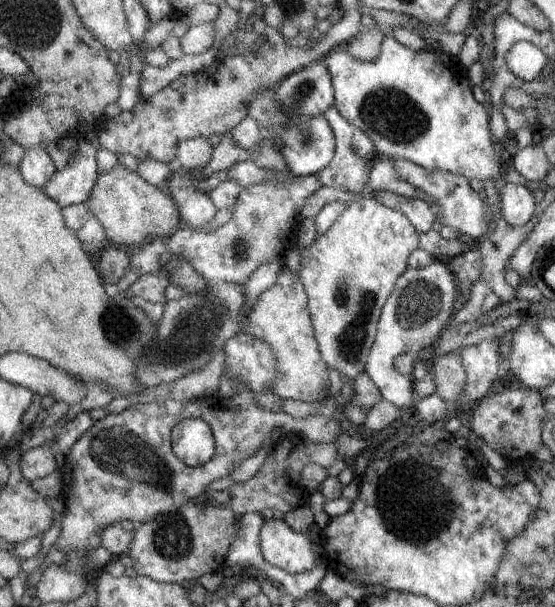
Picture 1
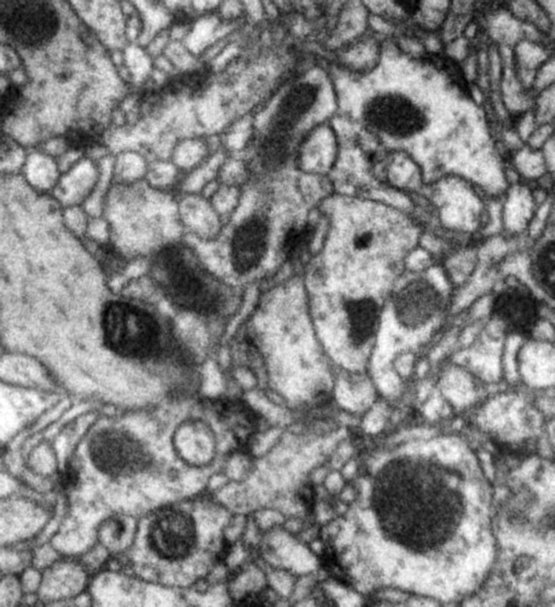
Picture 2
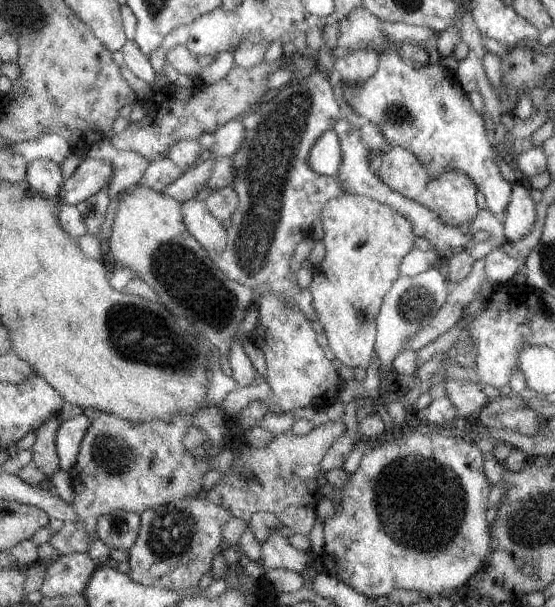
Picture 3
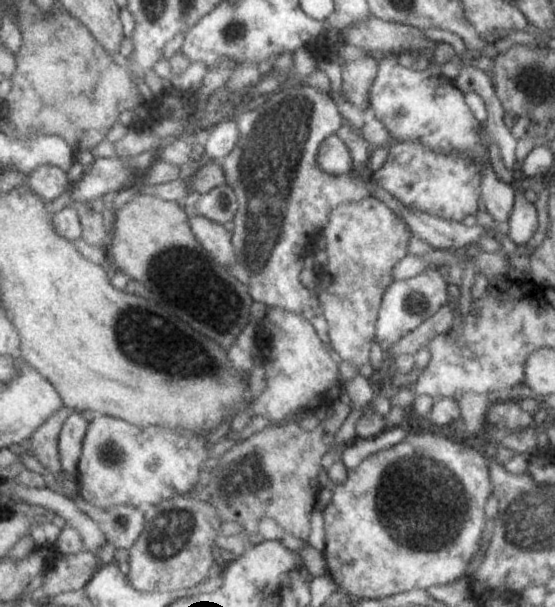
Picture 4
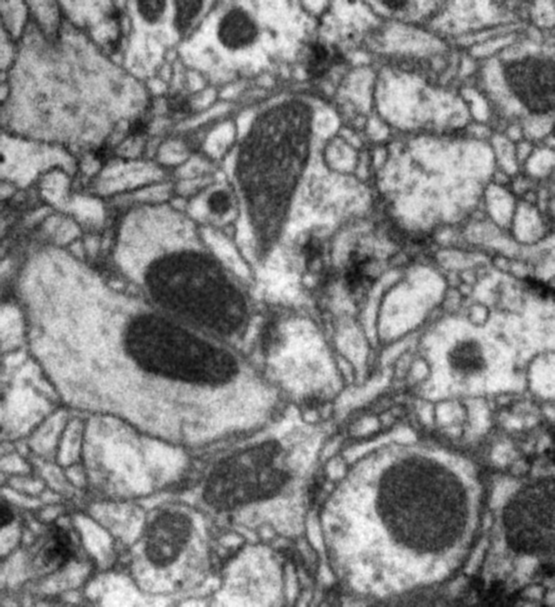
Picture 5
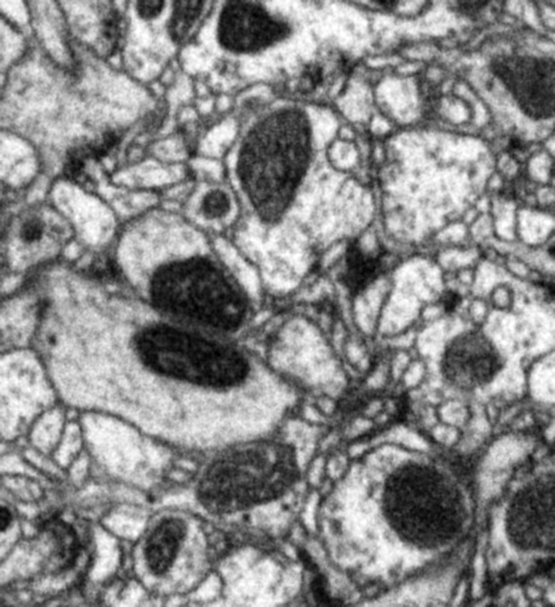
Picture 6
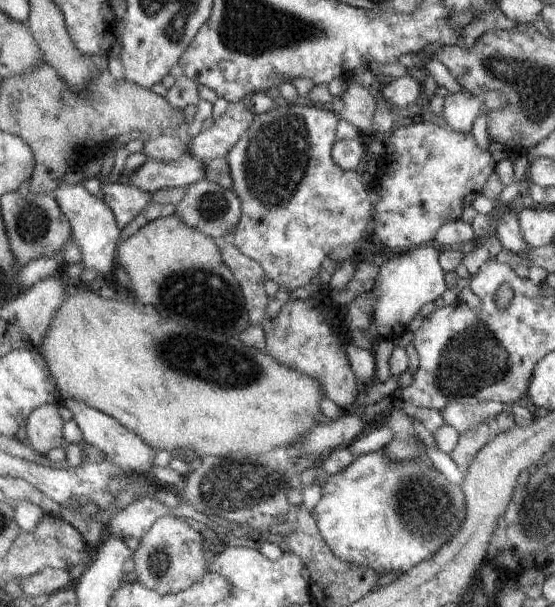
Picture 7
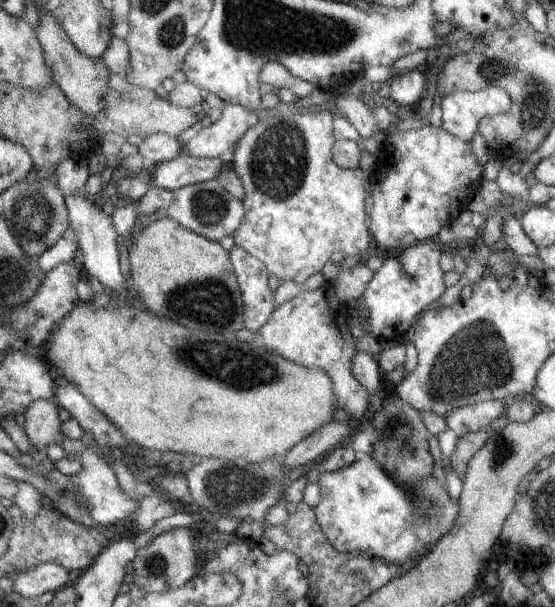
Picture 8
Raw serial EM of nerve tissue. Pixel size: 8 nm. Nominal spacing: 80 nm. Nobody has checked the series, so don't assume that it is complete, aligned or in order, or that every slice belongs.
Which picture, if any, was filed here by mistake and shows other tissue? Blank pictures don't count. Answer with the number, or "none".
none

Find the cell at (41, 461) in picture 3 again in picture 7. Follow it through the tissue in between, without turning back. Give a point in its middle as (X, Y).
(46, 428)

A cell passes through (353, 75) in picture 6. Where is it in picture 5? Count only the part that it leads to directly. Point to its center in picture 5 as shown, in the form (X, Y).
(355, 95)

